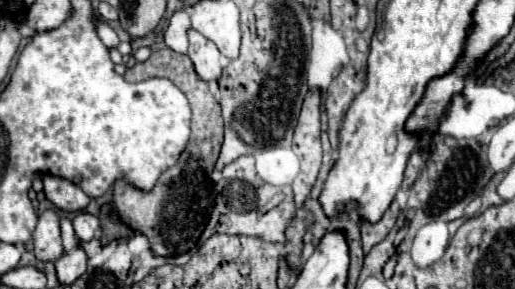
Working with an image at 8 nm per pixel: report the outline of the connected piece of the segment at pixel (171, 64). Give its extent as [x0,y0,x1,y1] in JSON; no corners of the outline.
[113,47,223,257]

